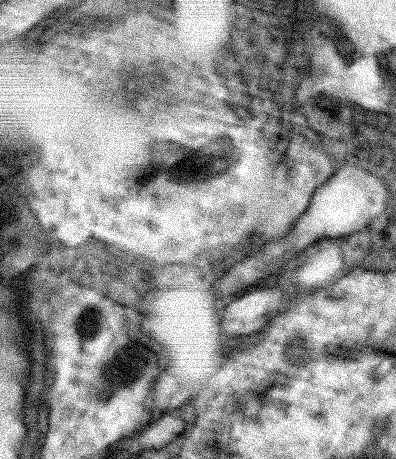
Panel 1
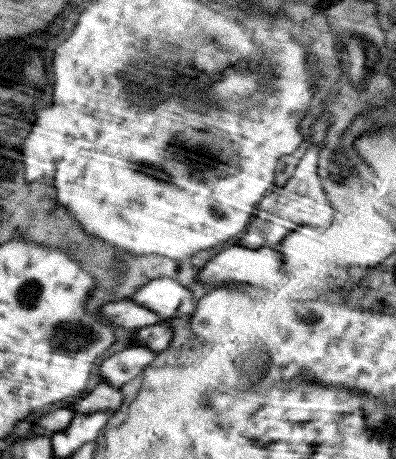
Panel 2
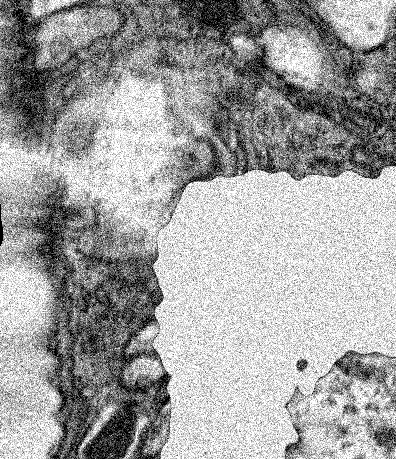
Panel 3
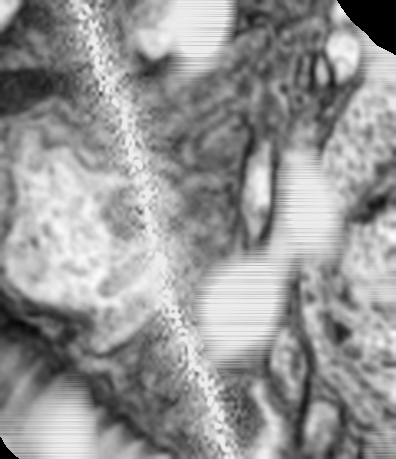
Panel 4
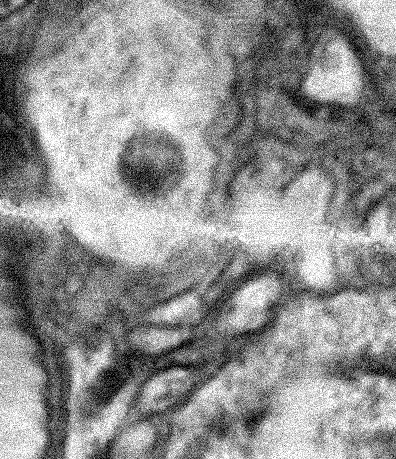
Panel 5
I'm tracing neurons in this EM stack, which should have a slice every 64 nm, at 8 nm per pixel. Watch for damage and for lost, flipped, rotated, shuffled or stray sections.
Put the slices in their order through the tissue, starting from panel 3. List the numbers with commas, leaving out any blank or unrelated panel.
3, 4, 5, 1, 2

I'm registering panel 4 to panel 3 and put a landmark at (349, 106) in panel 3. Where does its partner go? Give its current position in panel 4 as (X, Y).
(243, 7)

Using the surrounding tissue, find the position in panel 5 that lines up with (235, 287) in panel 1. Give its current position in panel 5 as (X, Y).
(246, 266)

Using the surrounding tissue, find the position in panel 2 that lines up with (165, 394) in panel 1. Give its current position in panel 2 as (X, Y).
(102, 370)

